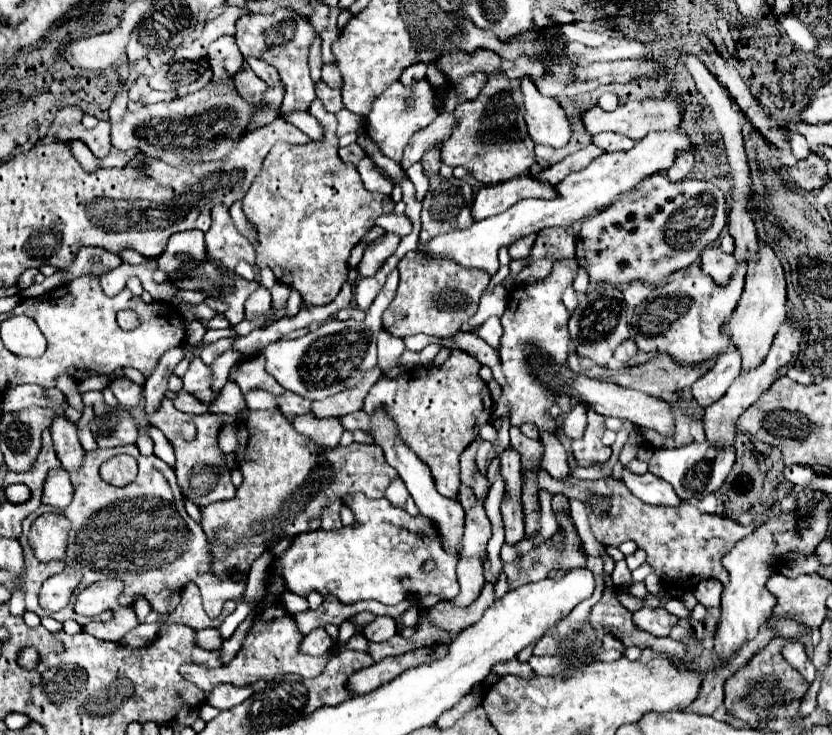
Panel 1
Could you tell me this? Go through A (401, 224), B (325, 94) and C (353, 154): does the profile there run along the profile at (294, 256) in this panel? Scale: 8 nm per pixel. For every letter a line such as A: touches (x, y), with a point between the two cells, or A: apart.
A: touches (381, 215)
B: touches (323, 105)
C: touches (344, 161)

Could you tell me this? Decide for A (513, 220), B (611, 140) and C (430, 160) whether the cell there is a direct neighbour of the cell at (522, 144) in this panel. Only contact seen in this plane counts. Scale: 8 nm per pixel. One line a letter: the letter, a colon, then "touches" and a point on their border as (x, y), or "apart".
A: apart
B: apart
C: touches (440, 153)

